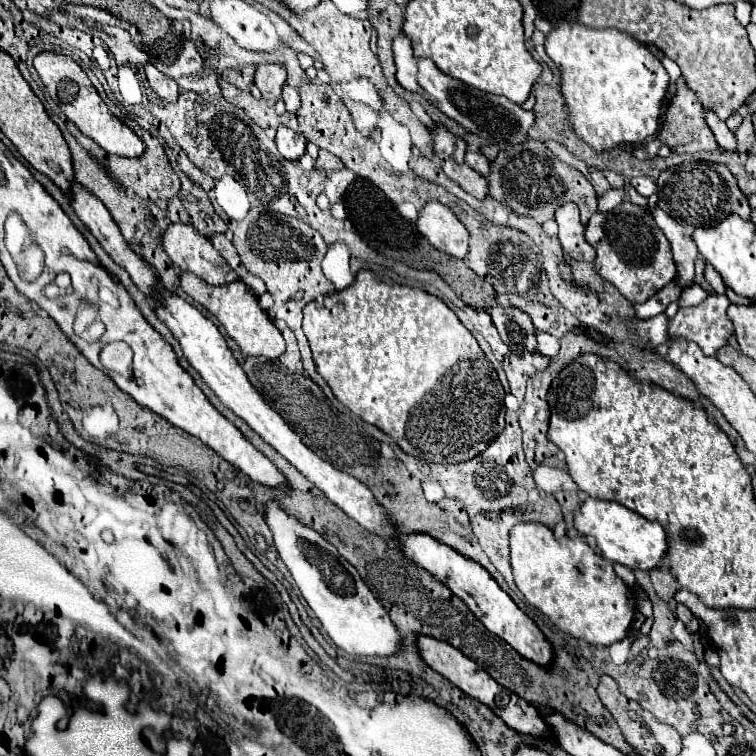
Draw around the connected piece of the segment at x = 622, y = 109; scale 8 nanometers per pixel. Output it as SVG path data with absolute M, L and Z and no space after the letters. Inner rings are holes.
M562 21L546 37L546 53L562 73L562 95L570 109L570 123L590 147L602 151L618 143L638 143L658 131L662 101L668 93L668 73L658 57L640 41L618 29L592 29L582 23Z

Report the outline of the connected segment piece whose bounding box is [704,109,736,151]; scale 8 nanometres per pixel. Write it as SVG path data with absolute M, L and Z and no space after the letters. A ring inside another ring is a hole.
M704 109L704 117L706 117L706 123L712 129L714 139L720 145L720 149L724 149L724 151L736 151L736 139L732 135L732 131L726 127L726 123L720 121L718 115L714 111L710 111L710 109Z

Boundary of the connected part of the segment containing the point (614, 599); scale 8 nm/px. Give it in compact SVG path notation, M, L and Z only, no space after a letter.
M518 523L510 529L510 563L514 571L514 581L526 601L538 607L558 629L564 633L584 639L594 647L608 647L626 637L628 627L634 619L634 597L620 577L616 577L612 563L598 555L584 537L554 537L552 529L542 523Z

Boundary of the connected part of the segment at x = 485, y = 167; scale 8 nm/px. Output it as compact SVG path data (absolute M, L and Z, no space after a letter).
M468 151L468 153L466 153L466 163L468 163L472 169L476 169L478 173L482 173L484 177L486 177L488 171L490 171L490 161L488 161L480 151Z

